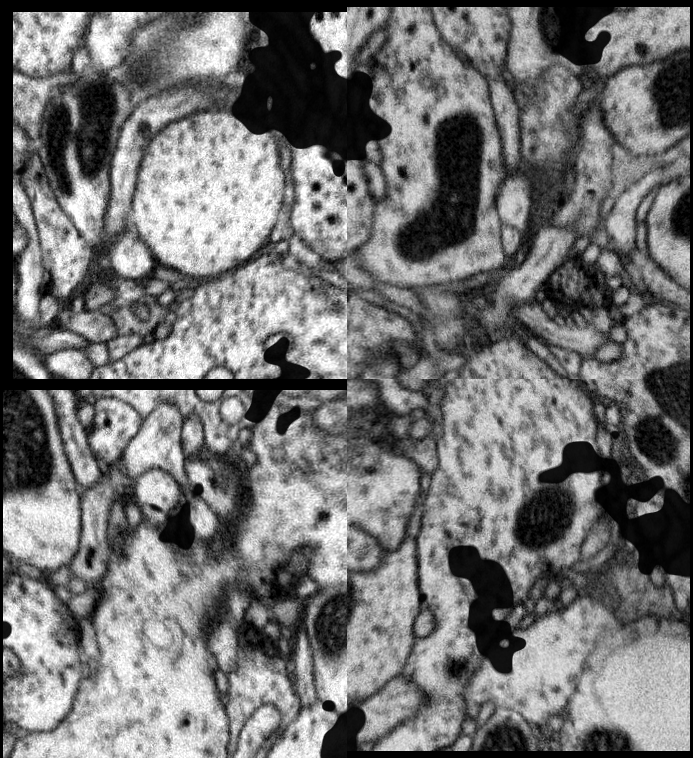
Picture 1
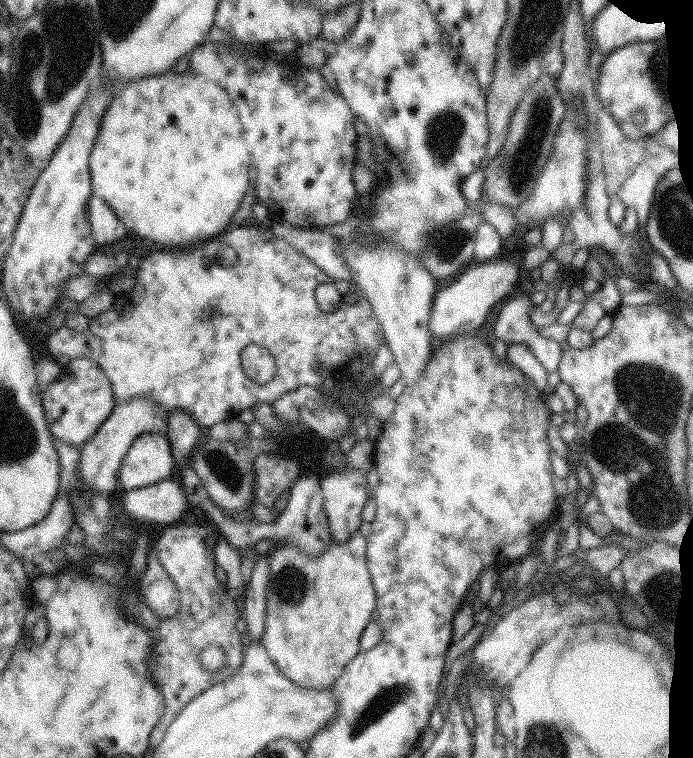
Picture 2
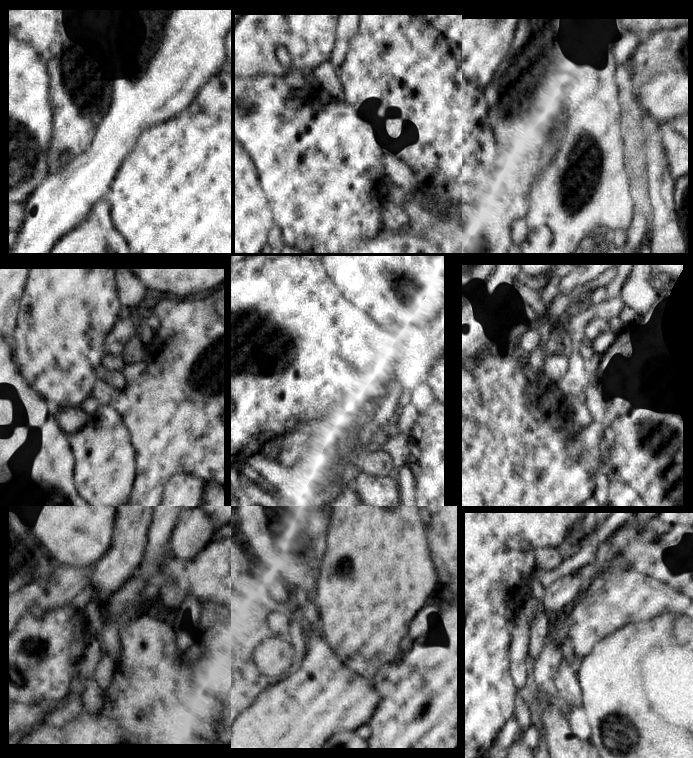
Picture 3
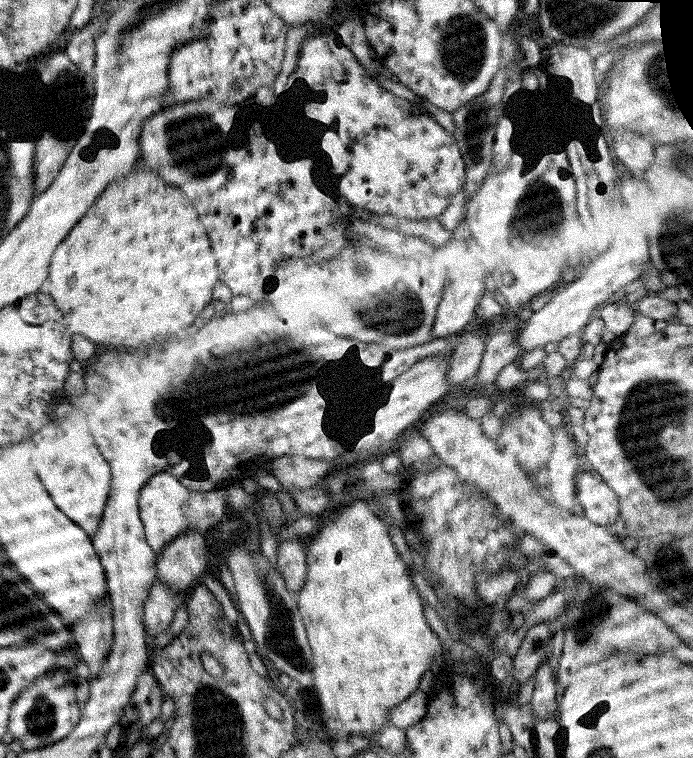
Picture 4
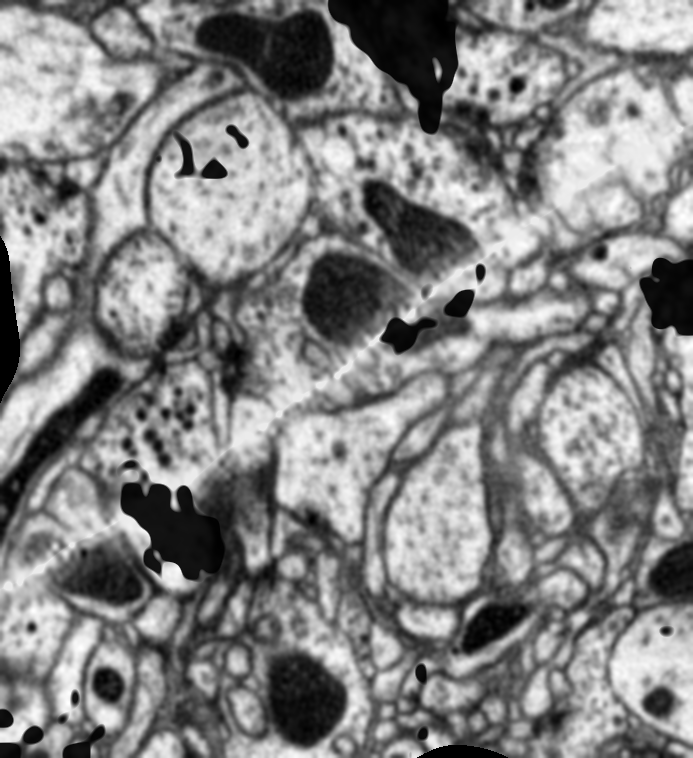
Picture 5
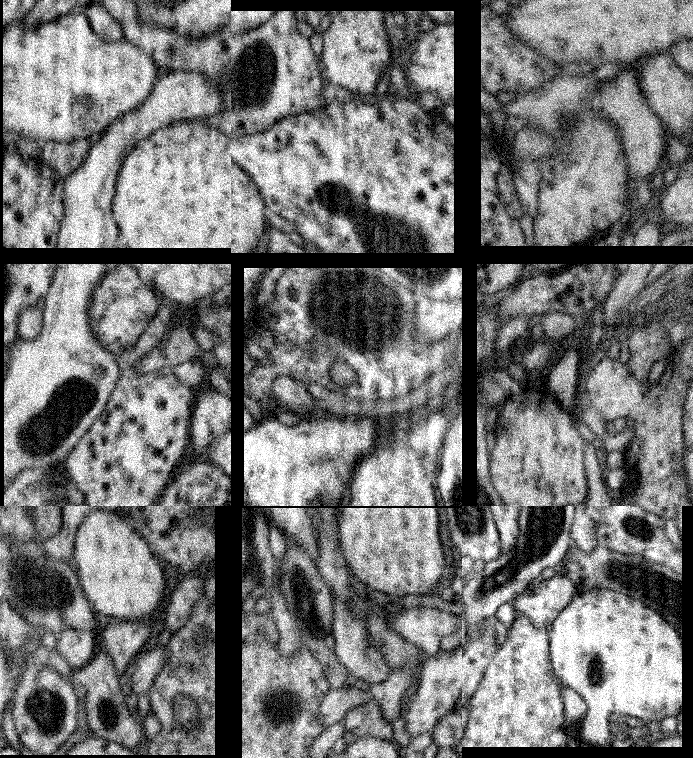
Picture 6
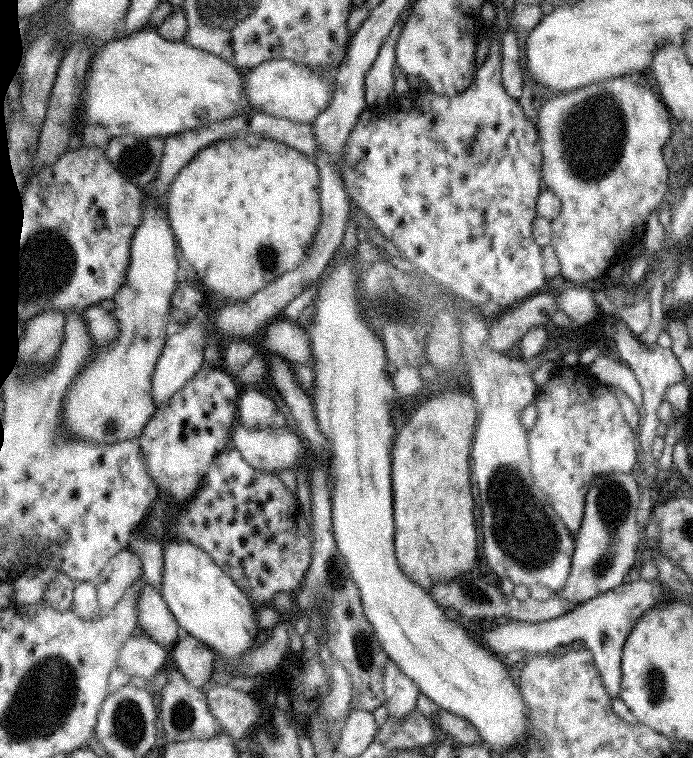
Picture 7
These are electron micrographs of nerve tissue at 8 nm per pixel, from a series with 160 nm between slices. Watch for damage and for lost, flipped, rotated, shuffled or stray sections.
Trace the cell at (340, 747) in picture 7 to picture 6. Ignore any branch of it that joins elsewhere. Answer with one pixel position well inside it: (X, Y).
(339, 702)

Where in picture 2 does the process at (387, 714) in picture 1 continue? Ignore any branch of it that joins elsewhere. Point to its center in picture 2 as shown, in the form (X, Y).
(232, 722)

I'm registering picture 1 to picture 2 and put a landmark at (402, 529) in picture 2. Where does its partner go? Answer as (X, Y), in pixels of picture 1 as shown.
(462, 512)

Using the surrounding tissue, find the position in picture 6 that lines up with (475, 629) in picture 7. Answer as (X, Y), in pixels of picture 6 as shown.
(436, 616)

